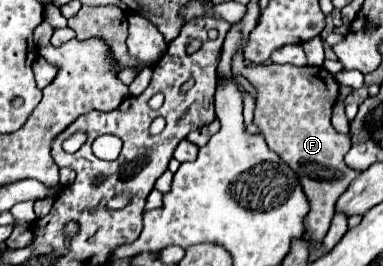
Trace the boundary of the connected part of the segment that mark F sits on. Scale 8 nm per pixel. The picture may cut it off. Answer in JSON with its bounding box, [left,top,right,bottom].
[251,64,357,242]

